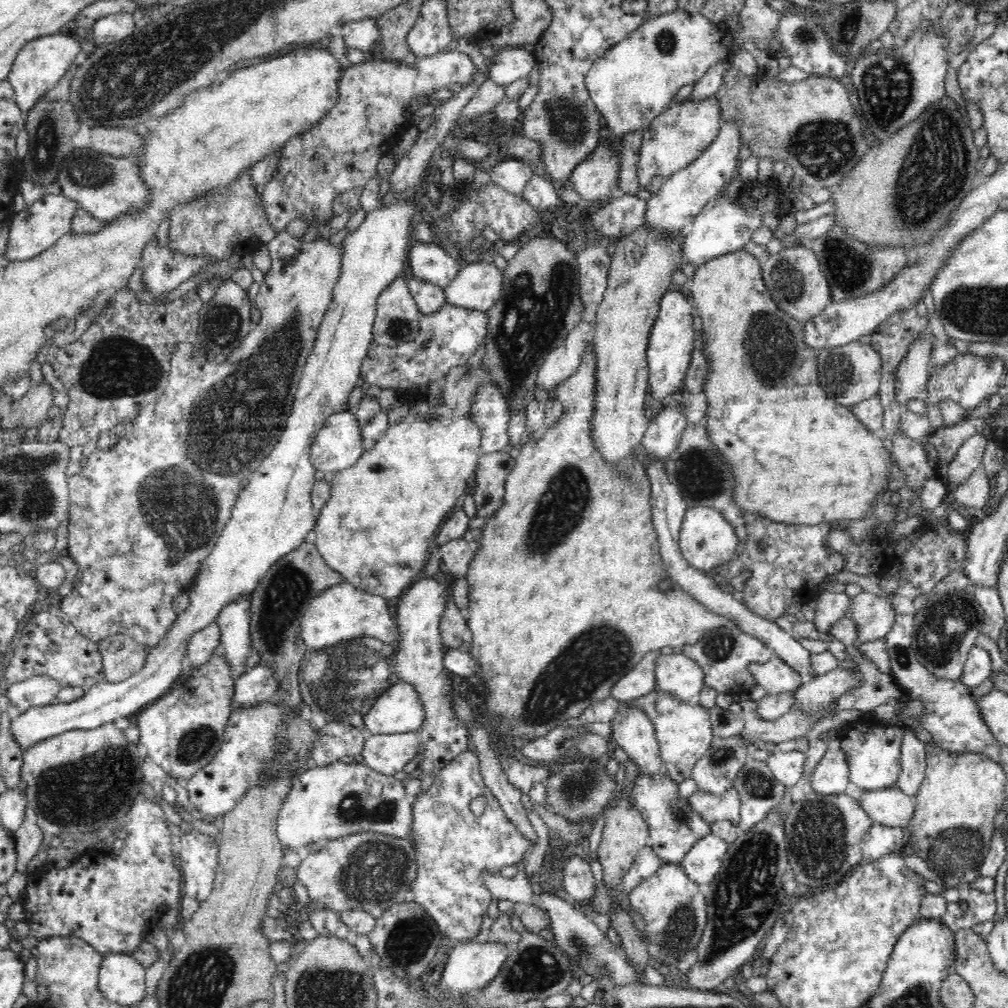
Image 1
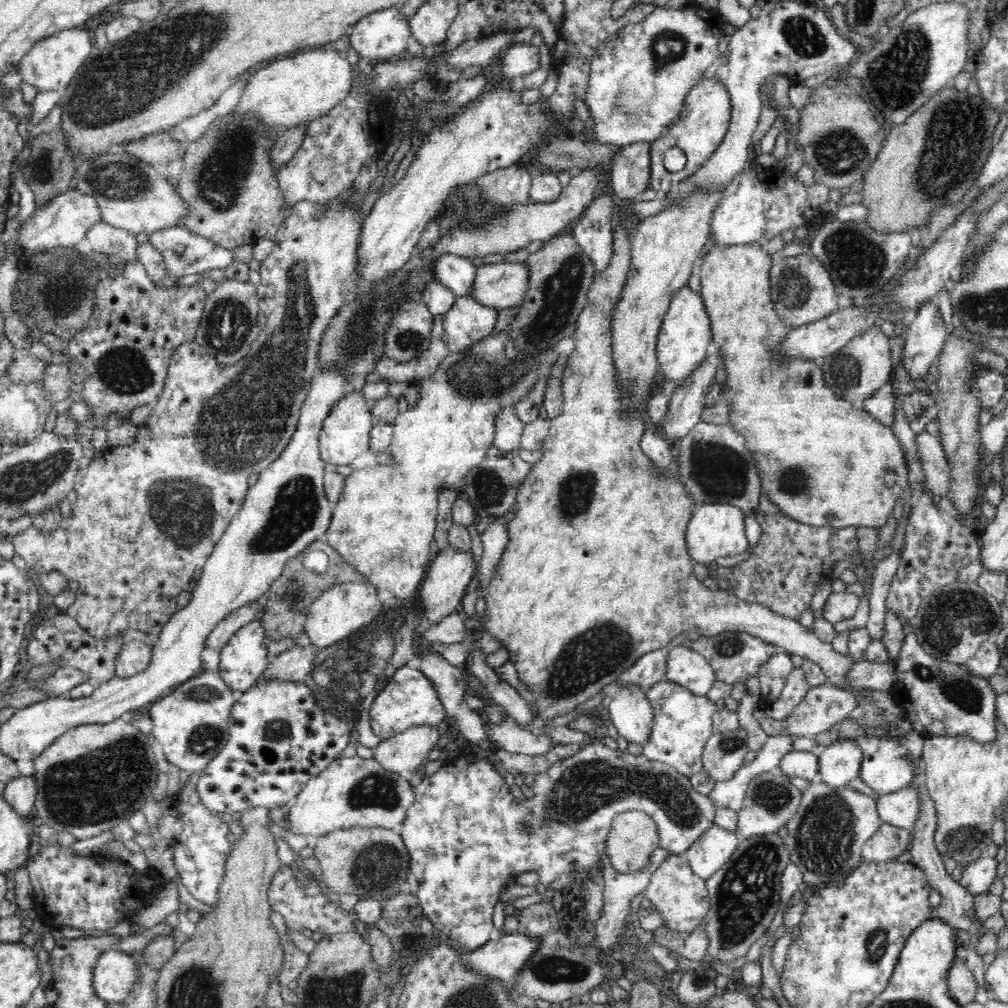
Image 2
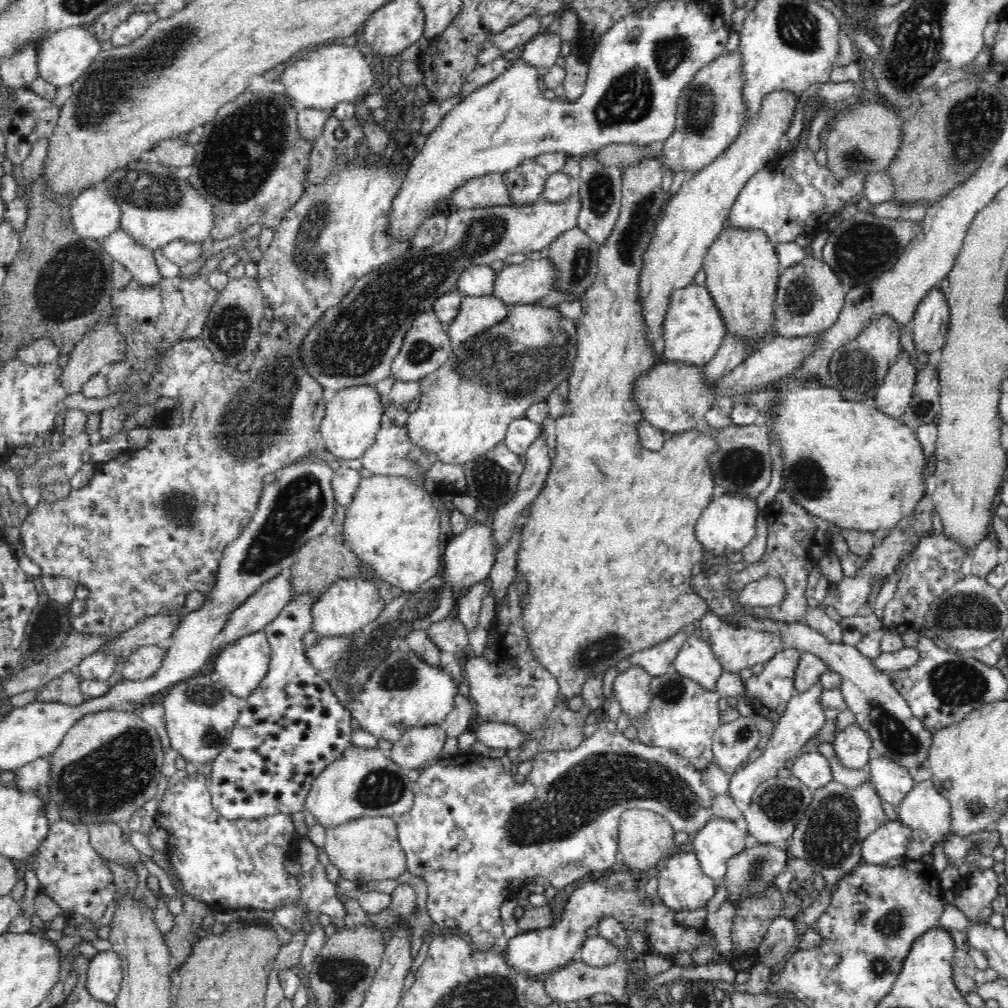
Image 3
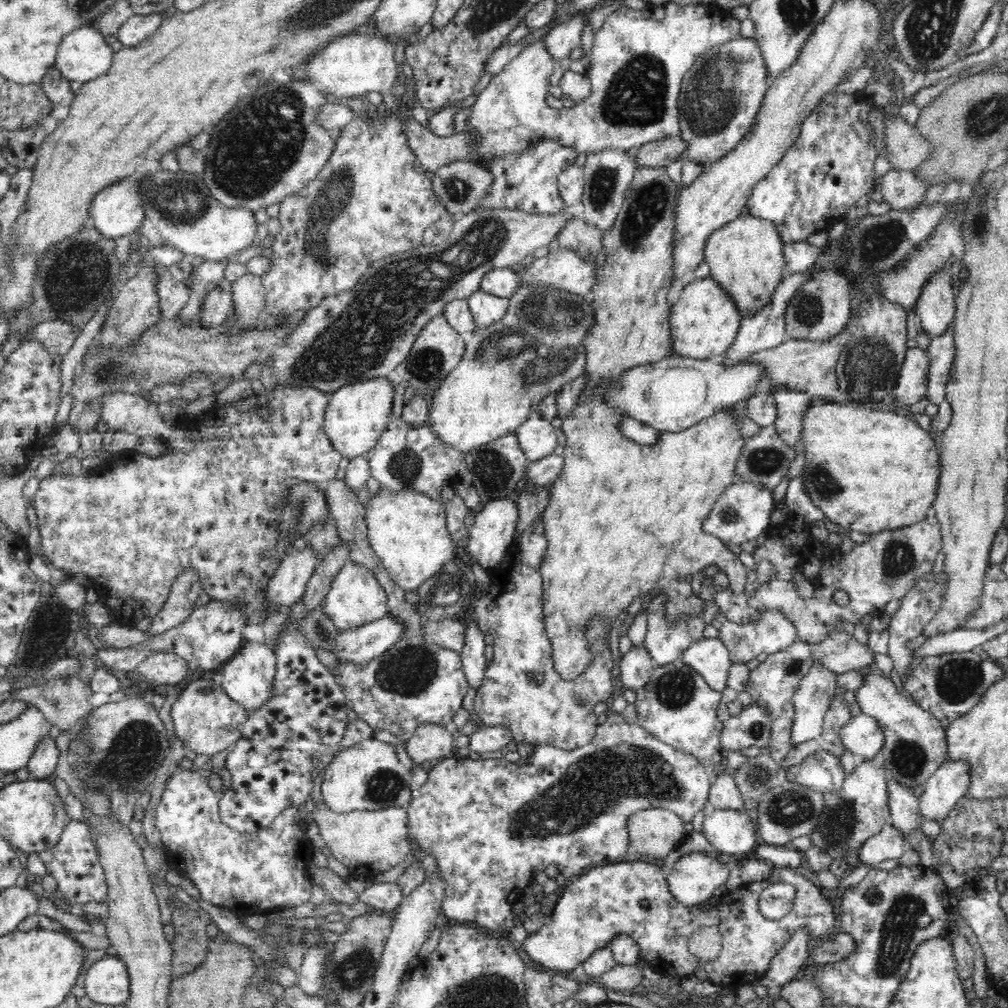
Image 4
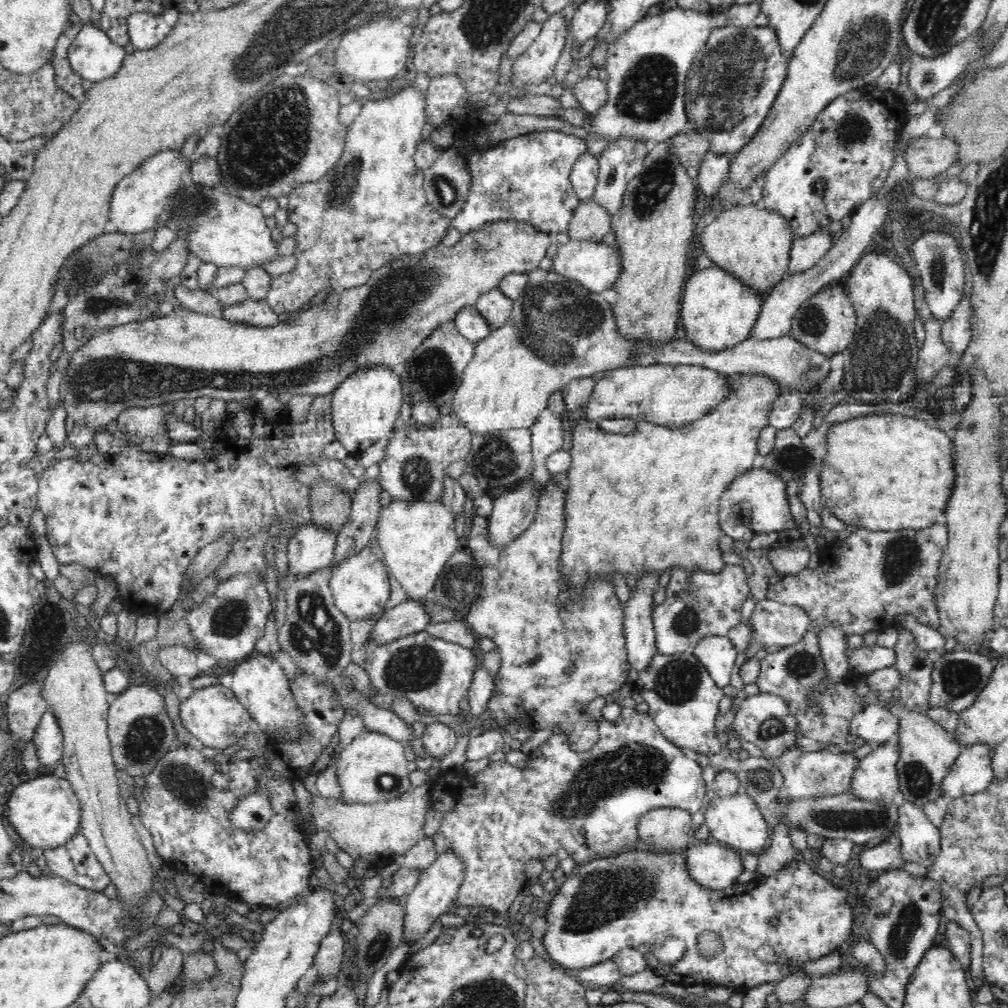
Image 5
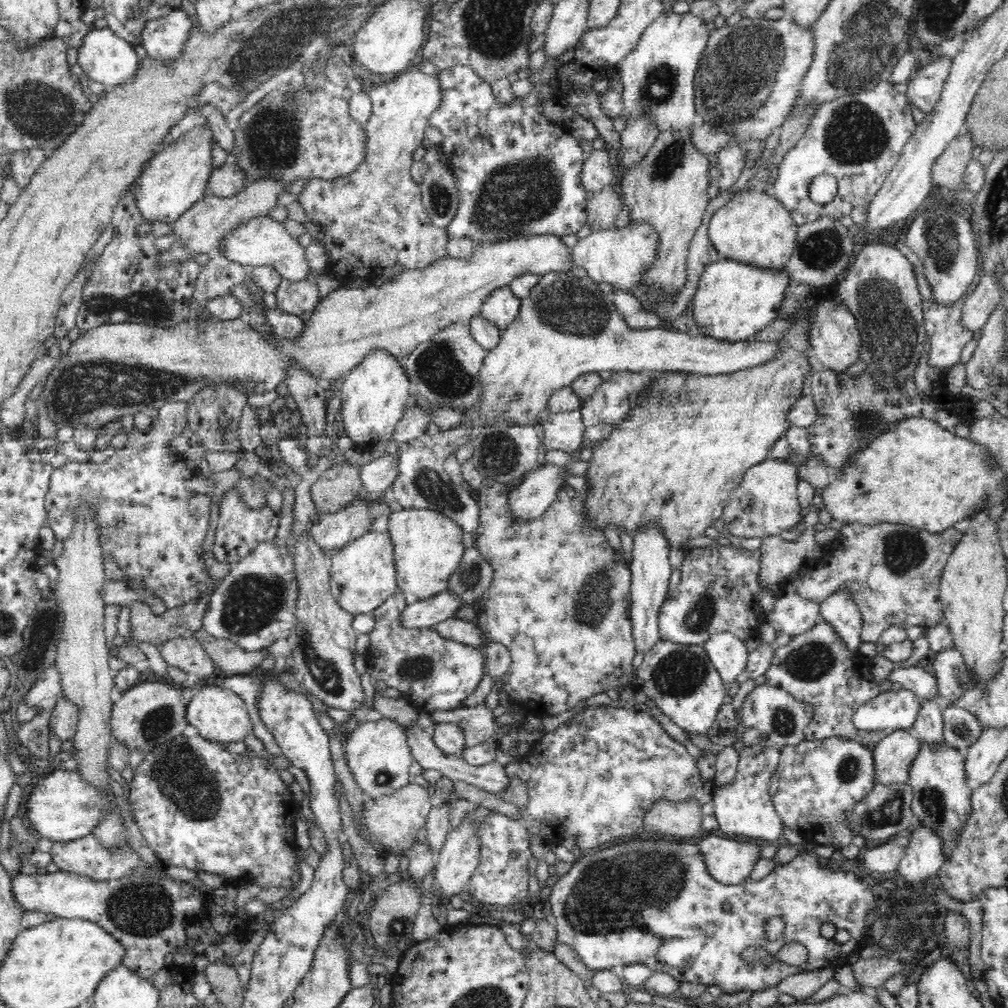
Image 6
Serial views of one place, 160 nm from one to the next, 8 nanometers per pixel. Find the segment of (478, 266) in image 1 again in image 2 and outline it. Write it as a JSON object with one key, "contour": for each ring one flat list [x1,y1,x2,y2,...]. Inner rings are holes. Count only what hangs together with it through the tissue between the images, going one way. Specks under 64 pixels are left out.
{"contour":[[526,263,483,264,478,270,472,296,488,307,519,307,524,303,530,286,531,271]]}

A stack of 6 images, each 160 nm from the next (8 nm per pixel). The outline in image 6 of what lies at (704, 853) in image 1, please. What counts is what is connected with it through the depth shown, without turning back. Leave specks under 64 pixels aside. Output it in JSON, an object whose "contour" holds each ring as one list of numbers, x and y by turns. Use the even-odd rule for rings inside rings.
{"contour":[[765,745,745,746,740,750,738,771,730,784,714,786,714,816,719,828,728,836,776,841,784,834,784,823,778,815,775,803,770,796,772,776,779,768,779,750]]}

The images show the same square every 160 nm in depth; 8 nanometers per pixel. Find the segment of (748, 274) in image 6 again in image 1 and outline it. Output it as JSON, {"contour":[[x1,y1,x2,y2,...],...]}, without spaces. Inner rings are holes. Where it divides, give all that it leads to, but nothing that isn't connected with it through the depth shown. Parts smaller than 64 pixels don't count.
{"contour":[[678,289,669,291,660,304,660,313,654,324,647,352,650,367,649,393,664,402,681,388,694,356,694,307]]}

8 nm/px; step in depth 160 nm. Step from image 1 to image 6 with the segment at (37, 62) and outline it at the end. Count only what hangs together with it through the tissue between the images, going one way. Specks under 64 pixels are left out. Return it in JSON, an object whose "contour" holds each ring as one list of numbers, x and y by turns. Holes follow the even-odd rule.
{"contour":[[110,27,92,29,86,35,82,46,78,48,78,66,91,80,100,82,106,87,117,87,120,84,133,83,141,68,134,45,129,40,118,36]]}

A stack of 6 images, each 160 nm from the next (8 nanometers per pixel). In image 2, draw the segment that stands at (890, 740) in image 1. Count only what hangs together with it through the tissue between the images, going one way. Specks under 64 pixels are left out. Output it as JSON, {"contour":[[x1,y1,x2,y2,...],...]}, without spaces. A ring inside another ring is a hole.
{"contour":[[869,735,858,737,856,744,864,754,859,777,880,796,912,784,915,778,913,756,904,745]]}

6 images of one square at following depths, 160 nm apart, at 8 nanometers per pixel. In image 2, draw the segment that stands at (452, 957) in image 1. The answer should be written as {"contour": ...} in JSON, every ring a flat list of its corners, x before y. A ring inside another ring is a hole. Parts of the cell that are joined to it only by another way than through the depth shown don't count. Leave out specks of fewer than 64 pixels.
{"contour":[[520,933,502,935,472,952,466,963,486,975,500,978,504,984,512,986,526,964,536,956,542,946,543,938]]}

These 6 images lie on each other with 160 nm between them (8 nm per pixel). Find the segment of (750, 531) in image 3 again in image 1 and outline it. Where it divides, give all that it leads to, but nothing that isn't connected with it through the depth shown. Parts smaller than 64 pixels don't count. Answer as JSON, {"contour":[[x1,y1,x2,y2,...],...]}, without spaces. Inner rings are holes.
{"contour":[[696,507,686,511,679,534,680,550,695,569,713,574,714,568,730,562,738,550,741,540,734,525,717,508]]}

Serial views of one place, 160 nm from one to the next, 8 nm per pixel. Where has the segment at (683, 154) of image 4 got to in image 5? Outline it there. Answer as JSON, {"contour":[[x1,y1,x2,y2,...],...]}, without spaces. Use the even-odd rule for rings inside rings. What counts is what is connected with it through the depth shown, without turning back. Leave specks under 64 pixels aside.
{"contour":[[692,128,677,134,670,141,672,141,674,153,680,157,686,168,700,165,712,146,712,141,708,140,708,137]]}

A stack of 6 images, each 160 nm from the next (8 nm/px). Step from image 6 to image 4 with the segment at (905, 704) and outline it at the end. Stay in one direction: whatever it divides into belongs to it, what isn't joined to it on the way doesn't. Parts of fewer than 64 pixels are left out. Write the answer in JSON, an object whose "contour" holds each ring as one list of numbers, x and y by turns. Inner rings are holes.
{"contour":[[860,713,842,727,841,740,857,760,870,760,883,750,885,731,876,717]]}

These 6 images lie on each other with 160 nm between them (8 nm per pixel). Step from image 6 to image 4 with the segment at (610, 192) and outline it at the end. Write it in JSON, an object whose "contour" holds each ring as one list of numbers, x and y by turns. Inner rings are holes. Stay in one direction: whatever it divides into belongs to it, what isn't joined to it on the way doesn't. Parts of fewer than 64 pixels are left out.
{"contour":[[572,216,557,234,557,240,560,247,574,249,589,258,589,261,595,261,603,249,603,236,603,230,588,223,583,216]]}

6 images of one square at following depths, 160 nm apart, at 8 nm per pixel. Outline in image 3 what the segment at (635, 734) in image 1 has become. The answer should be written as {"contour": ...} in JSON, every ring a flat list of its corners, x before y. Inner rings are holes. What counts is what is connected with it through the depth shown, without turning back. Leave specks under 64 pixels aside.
{"contour":[[634,663,615,677,613,695,620,702,621,710,626,713,630,722,637,719,650,704,652,679,652,675,642,665]]}

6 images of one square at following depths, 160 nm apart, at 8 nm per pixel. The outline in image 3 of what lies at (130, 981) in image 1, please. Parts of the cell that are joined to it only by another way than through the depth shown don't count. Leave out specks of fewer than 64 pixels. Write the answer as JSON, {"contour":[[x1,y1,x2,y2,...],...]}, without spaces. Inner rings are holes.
{"contour":[[112,950,96,952,91,958,85,987,98,1002,112,1004,120,994,123,968,119,956]]}

